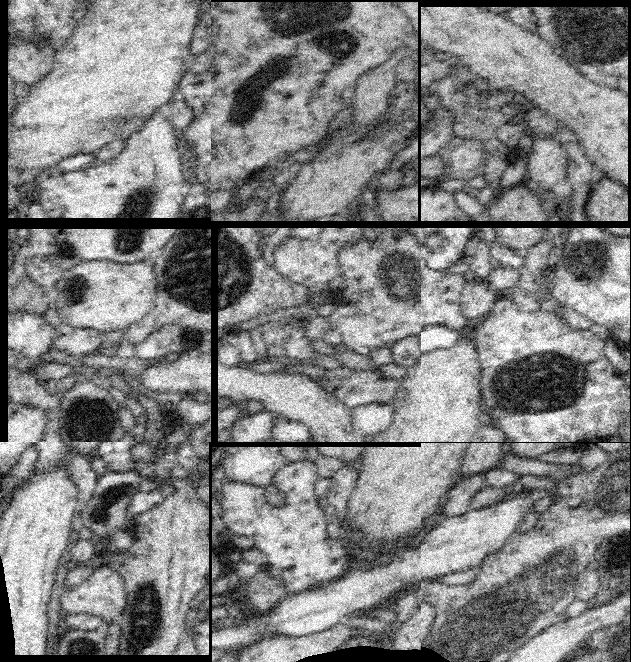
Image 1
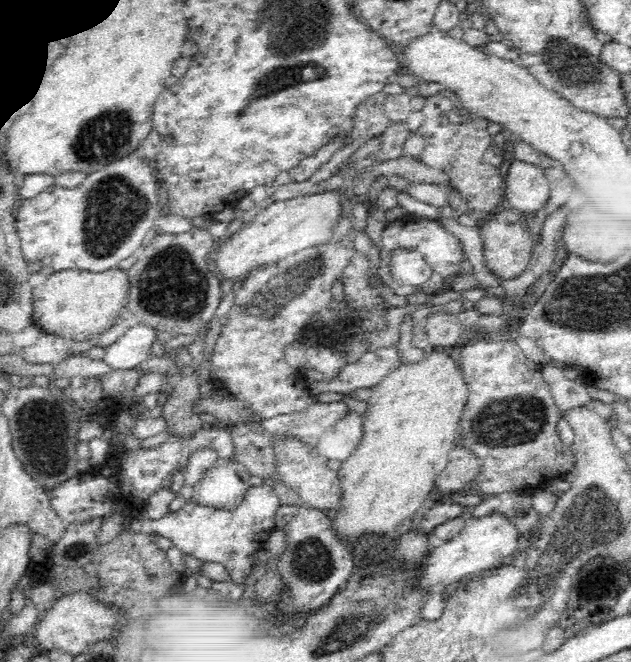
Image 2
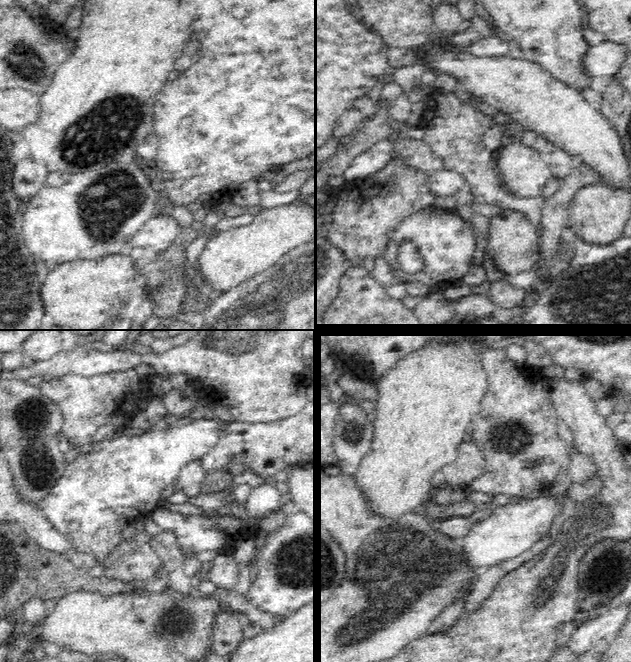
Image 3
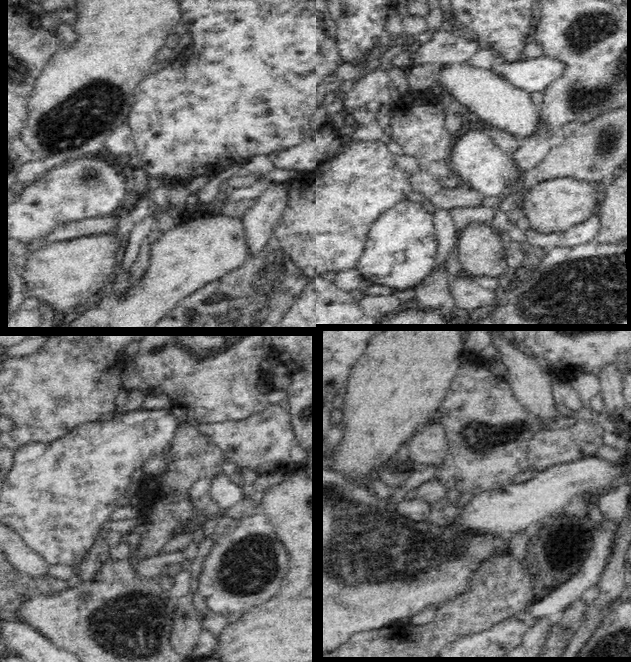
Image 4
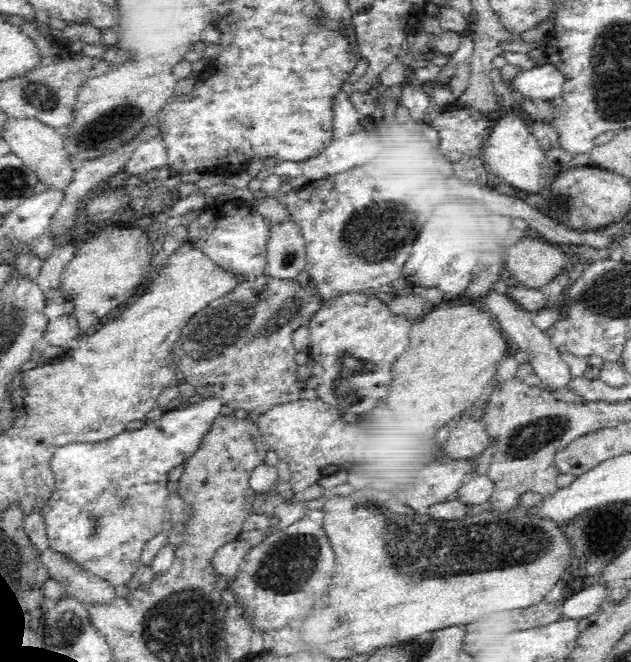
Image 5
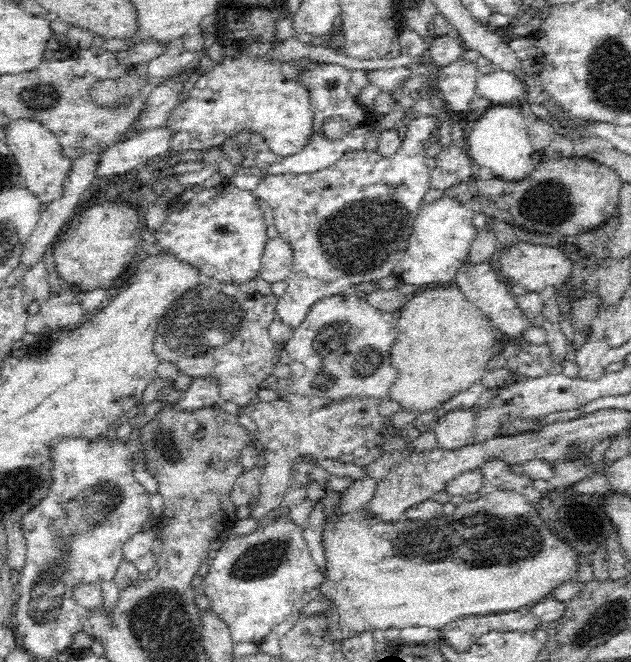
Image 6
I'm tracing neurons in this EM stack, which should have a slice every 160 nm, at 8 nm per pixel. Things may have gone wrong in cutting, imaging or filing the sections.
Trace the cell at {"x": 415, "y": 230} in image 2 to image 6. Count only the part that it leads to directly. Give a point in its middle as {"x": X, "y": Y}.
{"x": 444, "y": 232}

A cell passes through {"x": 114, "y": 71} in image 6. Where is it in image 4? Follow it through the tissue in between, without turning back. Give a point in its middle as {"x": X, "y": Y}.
{"x": 18, "y": 46}

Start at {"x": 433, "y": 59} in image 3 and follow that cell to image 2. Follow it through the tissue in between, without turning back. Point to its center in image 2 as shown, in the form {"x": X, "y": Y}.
{"x": 590, "y": 150}

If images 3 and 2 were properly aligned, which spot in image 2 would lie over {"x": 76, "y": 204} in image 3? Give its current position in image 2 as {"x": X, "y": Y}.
{"x": 78, "y": 207}

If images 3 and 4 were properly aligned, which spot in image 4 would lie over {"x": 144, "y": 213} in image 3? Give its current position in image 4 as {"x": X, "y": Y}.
{"x": 119, "y": 203}

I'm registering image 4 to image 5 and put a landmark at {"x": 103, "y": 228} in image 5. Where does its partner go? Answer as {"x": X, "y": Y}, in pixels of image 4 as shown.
{"x": 76, "y": 214}

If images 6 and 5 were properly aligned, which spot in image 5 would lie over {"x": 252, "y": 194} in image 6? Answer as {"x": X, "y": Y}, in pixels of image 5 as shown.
{"x": 263, "y": 199}

